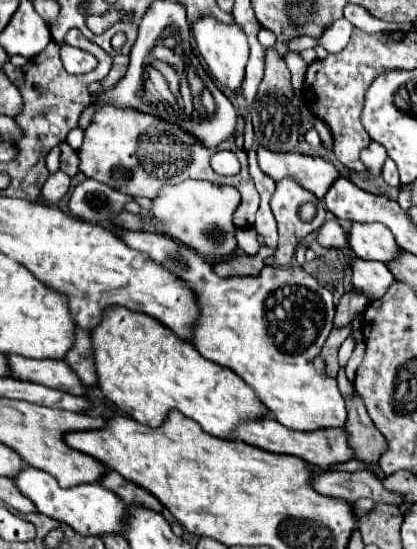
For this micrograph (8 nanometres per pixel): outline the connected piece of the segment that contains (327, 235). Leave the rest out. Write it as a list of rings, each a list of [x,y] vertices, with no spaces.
[[[326,221],[322,229],[318,231],[318,243],[322,247],[334,247],[334,249],[346,249],[346,233],[338,221]]]

